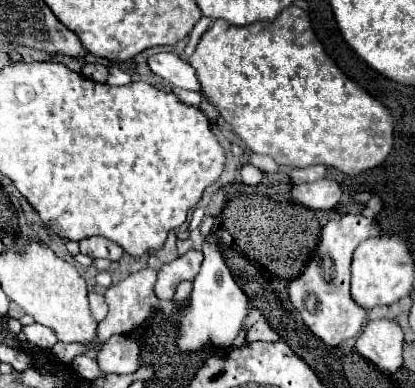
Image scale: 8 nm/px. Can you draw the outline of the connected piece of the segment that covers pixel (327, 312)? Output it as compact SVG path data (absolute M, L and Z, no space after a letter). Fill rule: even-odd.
M347 214L341 220L331 220L323 228L321 242L319 242L315 254L311 256L309 264L305 266L301 276L289 284L291 302L301 312L305 326L329 346L337 346L339 342L349 340L363 330L363 324L367 320L367 310L361 308L359 304L355 304L355 300L349 292L351 258L353 258L355 248L363 240L367 240L371 236L379 236L379 234L381 234L379 224L373 218L365 218L361 214L357 214L357 216ZM347 320L349 320L349 328L347 328Z

